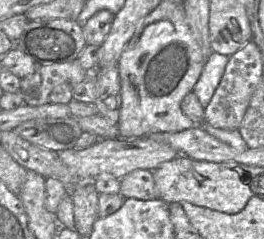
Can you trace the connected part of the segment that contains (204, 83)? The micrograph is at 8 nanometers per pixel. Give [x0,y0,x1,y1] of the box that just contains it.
[192,53,230,108]

